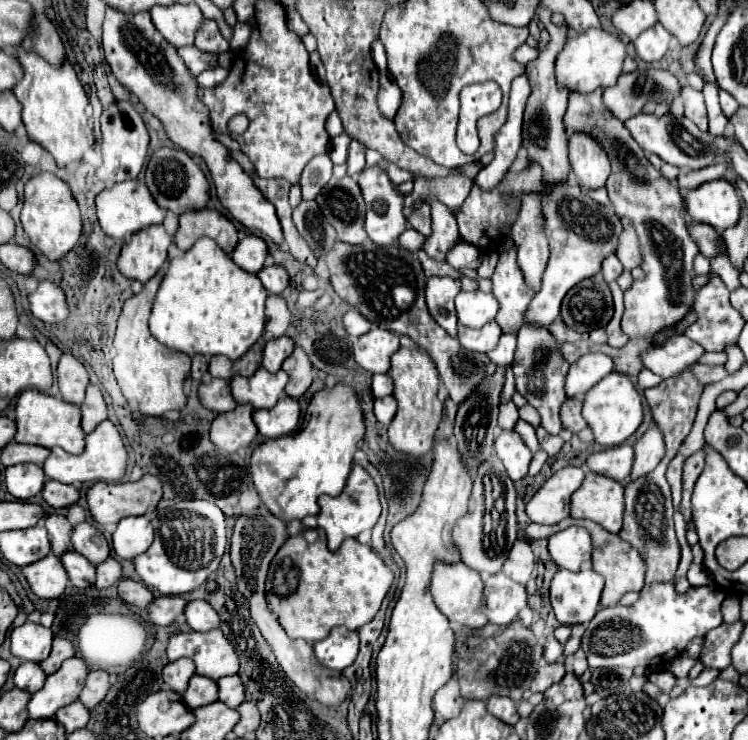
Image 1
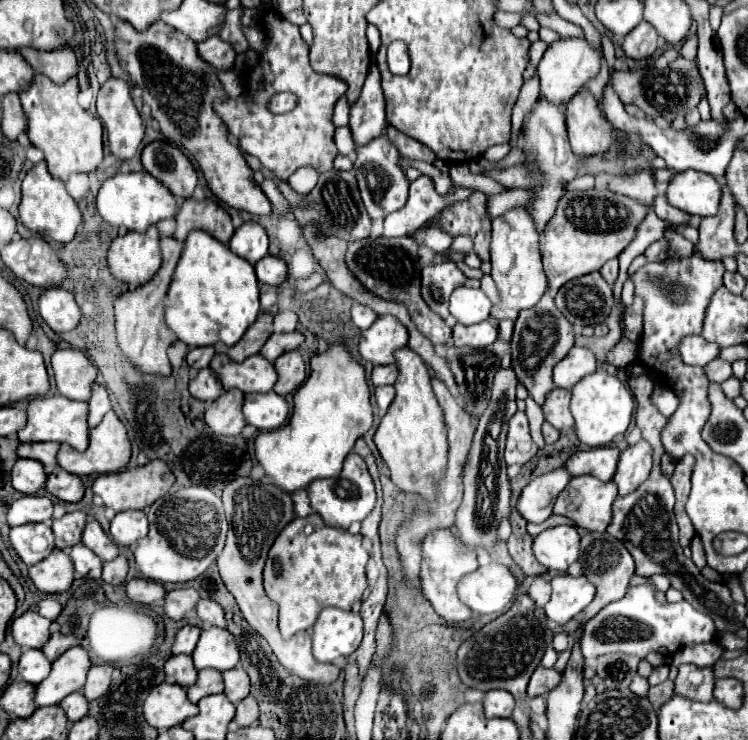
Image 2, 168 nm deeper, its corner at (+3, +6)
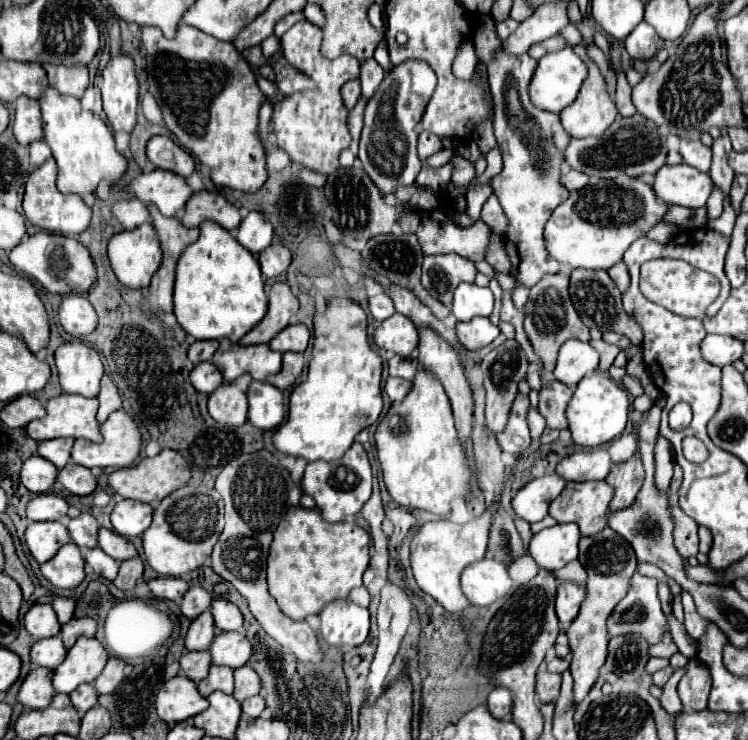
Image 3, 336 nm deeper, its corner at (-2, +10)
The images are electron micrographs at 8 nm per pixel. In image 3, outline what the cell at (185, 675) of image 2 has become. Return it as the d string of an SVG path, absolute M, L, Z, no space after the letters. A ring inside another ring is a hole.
M185 652L179 664L181 664L181 674L191 678L193 682L201 682L209 672L211 656L209 652Z

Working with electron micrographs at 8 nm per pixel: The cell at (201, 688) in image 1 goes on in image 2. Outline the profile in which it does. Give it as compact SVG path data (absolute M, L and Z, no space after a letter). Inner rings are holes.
M200 670L196 684L190 686L186 692L188 692L188 700L196 704L200 698L210 694L220 694L222 690L224 690L224 682L218 670Z

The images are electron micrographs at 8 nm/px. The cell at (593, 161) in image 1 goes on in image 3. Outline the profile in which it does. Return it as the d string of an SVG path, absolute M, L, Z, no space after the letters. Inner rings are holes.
M581 44L575 46L575 52L589 64L589 76L585 78L581 90L579 90L579 96L575 98L575 102L571 106L567 106L565 110L561 110L559 118L561 118L561 124L565 128L565 132L573 138L587 138L587 136L603 136L603 132L613 124L613 120L619 116L617 112L617 106L615 102L611 100L609 92L607 92L607 84L605 84L605 78L601 76L599 68L587 58L585 54L585 48Z

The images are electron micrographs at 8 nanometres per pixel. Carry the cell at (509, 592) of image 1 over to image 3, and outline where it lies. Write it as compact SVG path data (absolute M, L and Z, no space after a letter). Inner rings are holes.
M483 558L463 570L461 588L471 604L491 606L511 590L511 578L503 562Z

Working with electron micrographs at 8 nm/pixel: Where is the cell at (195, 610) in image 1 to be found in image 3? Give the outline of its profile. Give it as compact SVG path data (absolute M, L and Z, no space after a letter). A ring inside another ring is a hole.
M213 600L211 602L211 614L215 620L215 626L219 630L239 630L243 626L243 616L239 608L227 600Z

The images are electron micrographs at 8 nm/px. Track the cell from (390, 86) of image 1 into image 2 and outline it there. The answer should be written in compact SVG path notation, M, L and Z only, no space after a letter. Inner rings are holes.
M372 64L364 88L356 100L356 112L350 112L350 130L356 140L356 146L366 144L378 136L386 126L384 112L384 94L380 88L380 72Z

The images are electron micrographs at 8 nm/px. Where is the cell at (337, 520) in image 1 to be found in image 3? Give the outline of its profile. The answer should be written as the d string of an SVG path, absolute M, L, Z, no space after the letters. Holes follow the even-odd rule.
M355 442L349 448L349 452L345 452L345 456L337 462L317 460L307 464L307 470L301 480L303 492L317 502L317 508L329 522L345 522L347 518L353 518L357 512L361 512L361 508L371 496L371 486L373 486L371 464L359 442Z

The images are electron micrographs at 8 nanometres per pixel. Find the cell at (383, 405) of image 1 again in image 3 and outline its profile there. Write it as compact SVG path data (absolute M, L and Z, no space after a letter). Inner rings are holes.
M387 378L385 382L385 394L393 400L393 402L399 402L407 396L411 388L411 382L409 380L401 380L401 378Z

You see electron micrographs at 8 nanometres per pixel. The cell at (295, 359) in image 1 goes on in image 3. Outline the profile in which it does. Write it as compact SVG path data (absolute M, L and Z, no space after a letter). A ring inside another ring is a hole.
M287 352L283 354L283 368L277 376L271 376L267 382L273 384L279 390L285 390L289 386L293 386L297 382L297 378L301 376L305 366L305 358L303 354L295 354L295 352Z

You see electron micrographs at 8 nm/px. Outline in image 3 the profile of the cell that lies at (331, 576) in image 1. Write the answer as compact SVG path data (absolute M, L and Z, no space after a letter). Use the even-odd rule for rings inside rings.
M293 508L285 514L273 534L273 542L267 558L267 582L269 594L277 600L281 612L291 620L305 620L311 614L319 614L329 600L347 598L351 588L361 586L361 576L369 564L369 534L355 522L329 524L323 520L319 510Z

